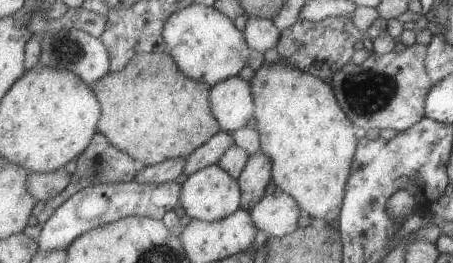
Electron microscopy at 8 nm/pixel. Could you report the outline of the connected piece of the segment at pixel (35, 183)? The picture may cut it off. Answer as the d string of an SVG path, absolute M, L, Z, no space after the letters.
M64 167L50 172L30 172L28 178L29 191L38 200L53 199L68 188L72 182L70 175Z

